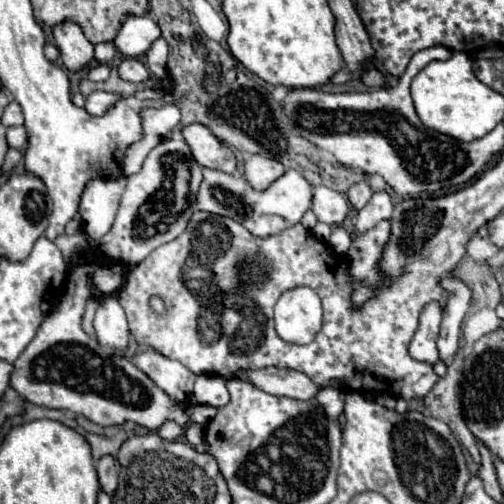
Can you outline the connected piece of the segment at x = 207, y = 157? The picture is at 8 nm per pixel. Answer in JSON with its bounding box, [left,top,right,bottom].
[183,124,235,174]

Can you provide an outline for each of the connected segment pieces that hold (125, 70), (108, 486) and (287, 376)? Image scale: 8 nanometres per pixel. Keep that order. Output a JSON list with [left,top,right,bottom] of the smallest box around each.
[[117,58,149,82],[97,456,117,494],[239,368,319,400]]

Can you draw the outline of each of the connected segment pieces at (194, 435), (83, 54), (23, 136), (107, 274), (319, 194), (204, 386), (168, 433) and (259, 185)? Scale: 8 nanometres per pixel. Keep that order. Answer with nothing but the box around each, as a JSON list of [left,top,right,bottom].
[[185,424,203,448],[53,22,93,70],[7,126,27,150],[93,264,123,296],[311,186,349,226],[193,374,229,406],[157,422,181,440],[245,154,285,190]]

